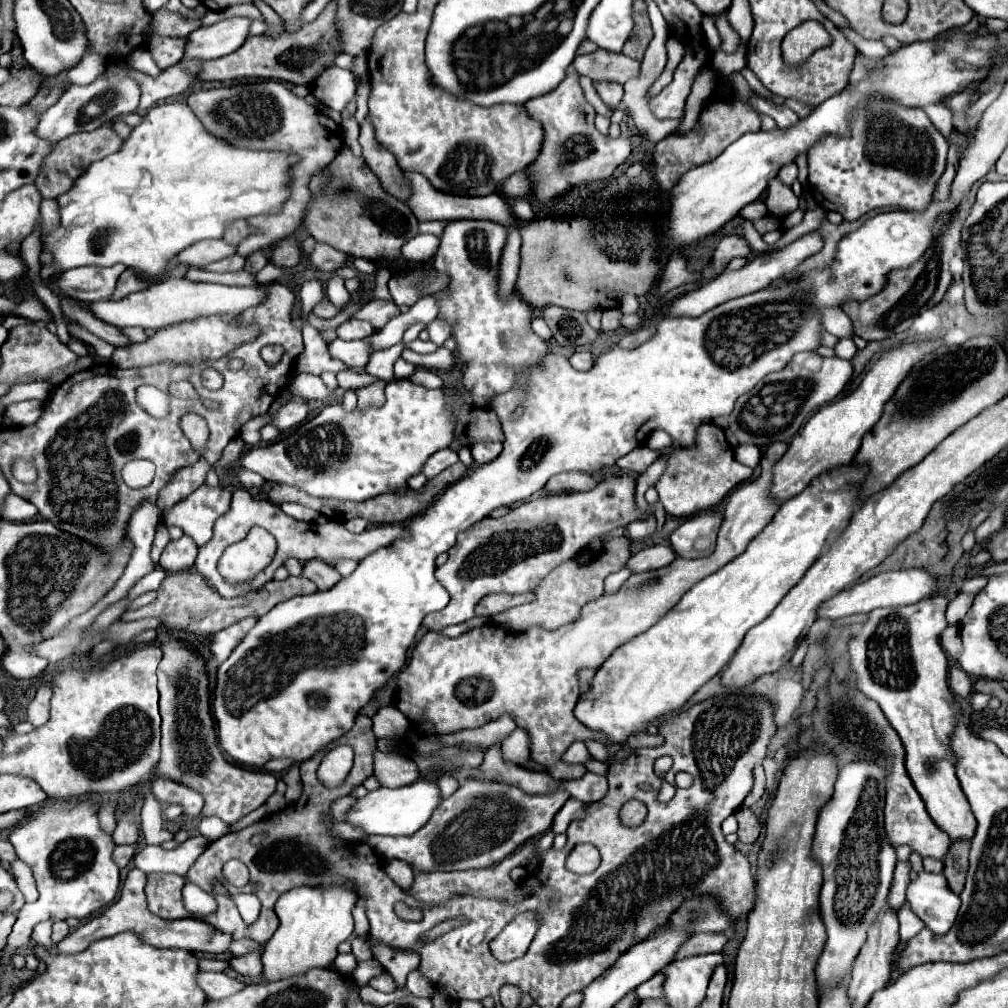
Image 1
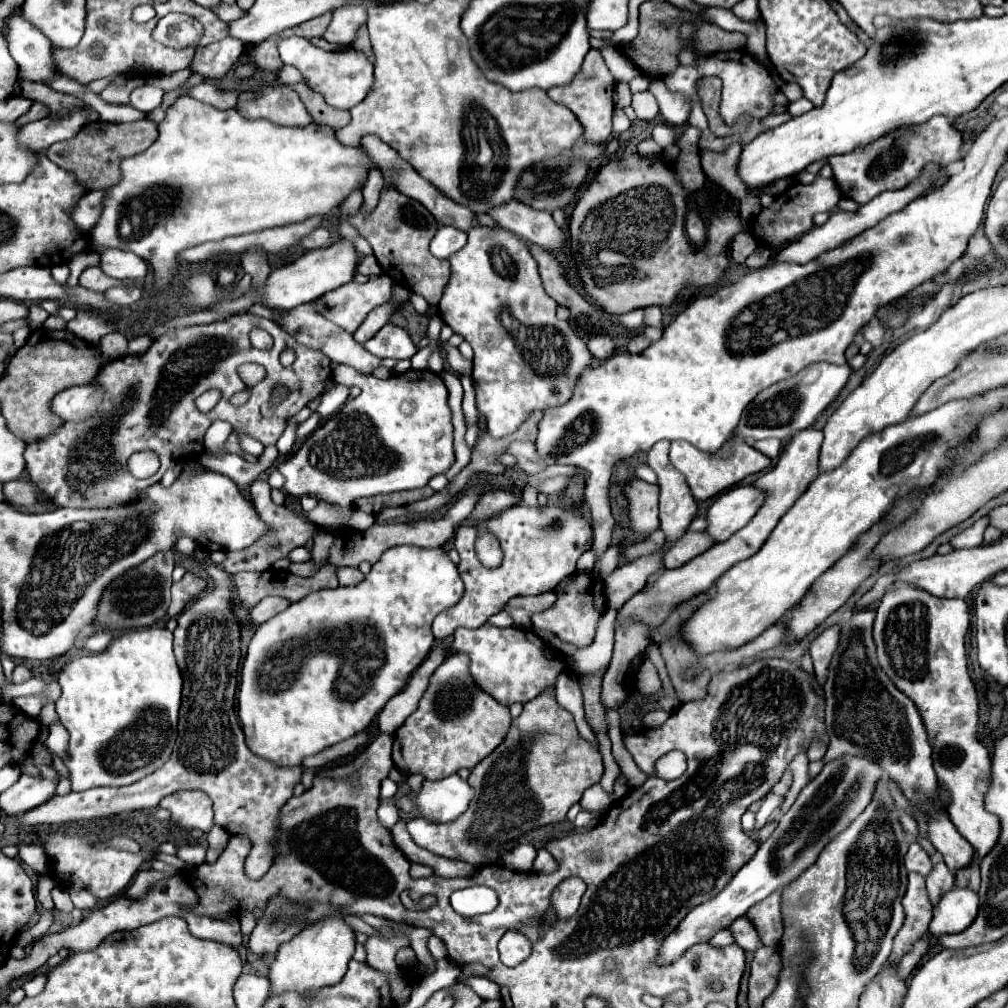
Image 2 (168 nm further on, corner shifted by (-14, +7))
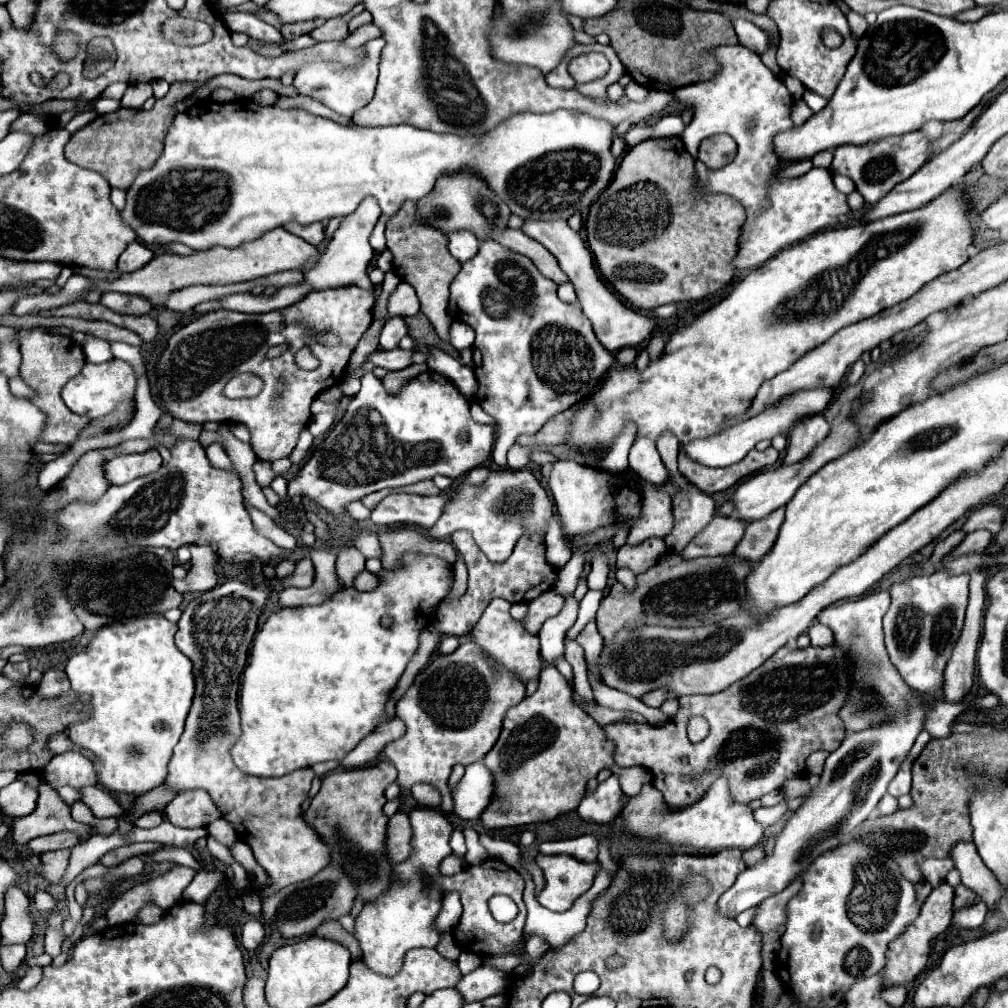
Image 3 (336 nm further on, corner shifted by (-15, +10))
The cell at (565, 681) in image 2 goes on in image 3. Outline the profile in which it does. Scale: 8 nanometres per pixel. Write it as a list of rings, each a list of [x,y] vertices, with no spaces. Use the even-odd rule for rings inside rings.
[[[574,594],[564,596],[564,608],[558,616],[546,620],[538,632],[540,638],[540,654],[548,664],[554,664],[556,658],[564,656],[564,636],[566,630],[576,622],[578,616],[578,600]]]

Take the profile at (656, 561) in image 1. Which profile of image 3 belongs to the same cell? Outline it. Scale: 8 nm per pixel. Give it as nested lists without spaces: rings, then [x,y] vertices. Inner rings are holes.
[[[714,516],[714,520],[702,532],[698,532],[680,554],[686,556],[686,560],[700,558],[700,556],[730,554],[740,542],[740,538],[744,536],[744,528],[746,522],[738,518]]]

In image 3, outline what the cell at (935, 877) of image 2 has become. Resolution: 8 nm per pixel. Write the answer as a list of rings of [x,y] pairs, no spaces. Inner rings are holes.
[[[940,882],[932,894],[926,898],[924,906],[922,906],[922,912],[920,916],[916,918],[914,924],[910,924],[906,928],[906,932],[894,940],[890,946],[888,946],[888,952],[886,952],[886,966],[884,966],[884,986],[894,986],[894,984],[906,984],[910,980],[914,980],[926,966],[926,960],[928,960],[928,952],[930,952],[930,940],[934,936],[938,936],[940,932],[944,932],[948,926],[950,926],[950,918],[952,918],[952,886],[948,882]]]

